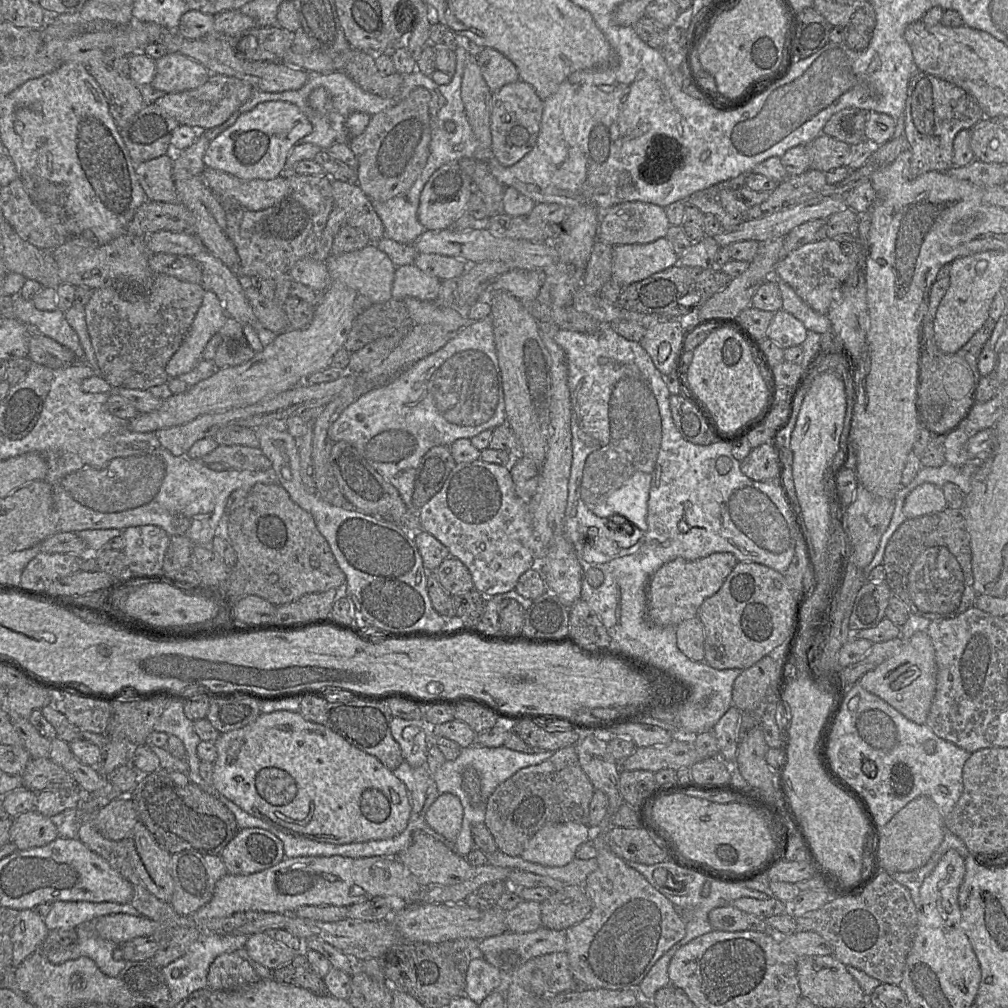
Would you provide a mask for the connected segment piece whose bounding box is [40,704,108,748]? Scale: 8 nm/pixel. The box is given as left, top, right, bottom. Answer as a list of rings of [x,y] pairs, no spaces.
[[[49,704],[40,709],[44,718],[54,727],[56,737],[67,743],[76,740],[85,740],[103,747],[108,742],[107,734],[96,734],[82,730],[76,725],[70,723],[67,718],[60,713],[53,704]]]

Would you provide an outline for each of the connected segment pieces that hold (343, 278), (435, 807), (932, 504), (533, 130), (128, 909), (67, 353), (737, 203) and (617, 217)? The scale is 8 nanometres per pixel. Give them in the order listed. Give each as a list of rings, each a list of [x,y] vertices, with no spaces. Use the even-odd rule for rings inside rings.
[[[370,243],[360,250],[340,255],[331,254],[326,264],[332,282],[345,284],[359,295],[366,296],[372,303],[383,303],[392,299],[392,285],[397,267],[375,243]]]
[[[443,793],[427,810],[425,821],[443,841],[452,846],[461,831],[463,815],[460,799],[451,793]]]
[[[923,483],[913,489],[905,499],[903,511],[907,519],[936,513],[947,507],[942,488]]]
[[[522,80],[507,84],[493,92],[490,123],[491,148],[500,164],[514,165],[532,150],[538,138],[543,108],[543,100],[530,84]]]
[[[56,901],[52,903],[51,911],[43,920],[49,931],[71,930],[100,916],[112,914],[140,916],[130,903]]]
[[[33,332],[29,342],[28,357],[34,362],[53,370],[77,362],[74,353],[57,341],[38,332]]]
[[[729,181],[720,182],[688,197],[686,205],[695,206],[704,214],[712,214],[723,229],[735,229],[747,220],[749,207],[736,195]]]
[[[641,201],[624,202],[602,213],[598,240],[612,246],[651,243],[665,237],[670,226],[664,207]]]

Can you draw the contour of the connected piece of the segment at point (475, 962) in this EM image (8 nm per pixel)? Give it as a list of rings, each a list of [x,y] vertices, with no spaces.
[[[483,958],[470,960],[465,996],[480,1005],[492,992],[501,990],[506,983],[506,976]]]

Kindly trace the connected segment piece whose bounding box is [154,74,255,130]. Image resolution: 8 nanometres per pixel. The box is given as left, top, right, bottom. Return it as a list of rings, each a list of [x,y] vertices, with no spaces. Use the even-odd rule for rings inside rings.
[[[210,74],[201,86],[182,92],[166,93],[154,103],[173,117],[179,125],[207,130],[225,122],[253,93],[254,87],[243,80],[221,74]]]

